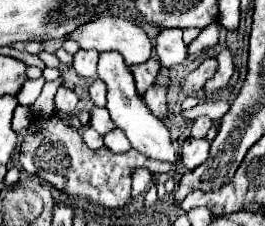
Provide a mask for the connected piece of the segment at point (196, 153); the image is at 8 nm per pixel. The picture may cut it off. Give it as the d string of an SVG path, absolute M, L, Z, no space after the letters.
M187 138L181 144L181 162L187 170L193 170L199 164L203 164L207 160L207 156L209 156L209 142L205 138L203 140Z

